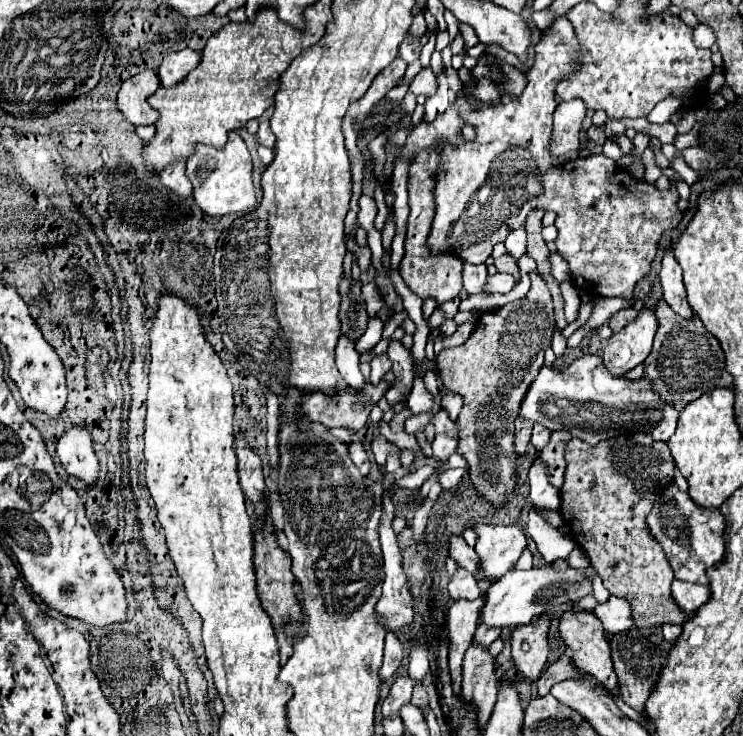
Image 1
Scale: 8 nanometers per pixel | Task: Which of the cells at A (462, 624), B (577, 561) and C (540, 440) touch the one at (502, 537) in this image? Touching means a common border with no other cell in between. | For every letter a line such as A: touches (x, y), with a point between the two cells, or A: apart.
A: apart
B: apart
C: apart

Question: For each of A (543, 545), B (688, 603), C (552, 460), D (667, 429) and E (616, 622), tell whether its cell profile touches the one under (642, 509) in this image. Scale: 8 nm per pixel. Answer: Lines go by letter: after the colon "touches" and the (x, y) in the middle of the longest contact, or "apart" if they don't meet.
A: touches (573, 539)
B: touches (677, 603)
C: touches (566, 462)
D: touches (656, 441)
E: touches (629, 603)

